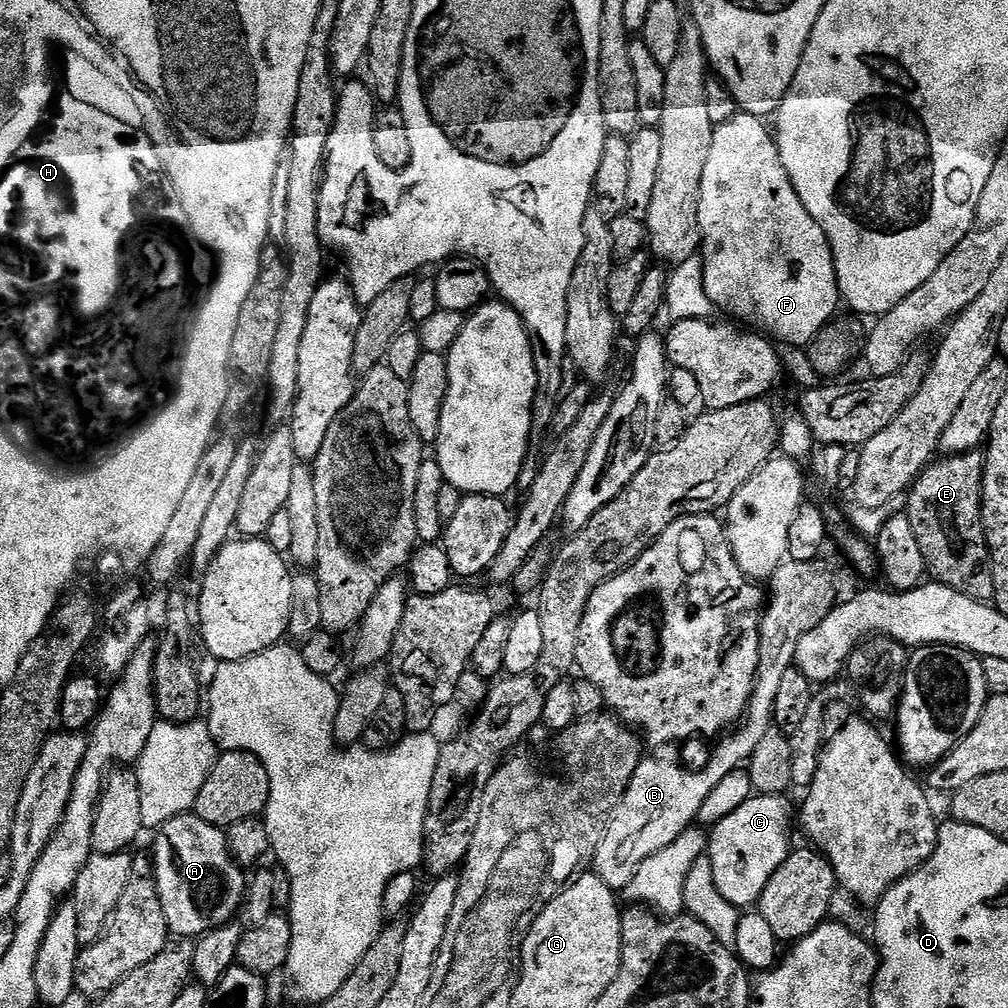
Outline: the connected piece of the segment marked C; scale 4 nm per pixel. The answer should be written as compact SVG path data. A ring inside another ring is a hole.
M752 795L750 798L711 827L706 855L710 858L714 884L728 902L741 910L753 907L765 892L766 883L792 851L794 808L789 797Z

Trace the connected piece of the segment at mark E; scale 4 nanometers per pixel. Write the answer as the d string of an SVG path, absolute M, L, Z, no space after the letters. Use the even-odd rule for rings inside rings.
M983 451L959 452L957 456L937 459L912 481L912 487L906 493L906 514L910 518L910 526L914 526L918 546L922 546L927 575L935 583L950 586L970 598L992 602L996 599L996 591L988 539L984 533L983 477Z

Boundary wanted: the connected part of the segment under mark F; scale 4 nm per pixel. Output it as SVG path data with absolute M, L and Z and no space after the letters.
M740 110L730 122L715 125L712 133L710 158L706 158L706 170L702 170L698 198L706 294L720 312L729 312L733 321L769 338L782 340L785 345L804 348L832 323L842 297L828 236L822 226L810 218L806 206L802 206L780 161L773 133L769 125L767 128L764 124L767 123L761 117Z

